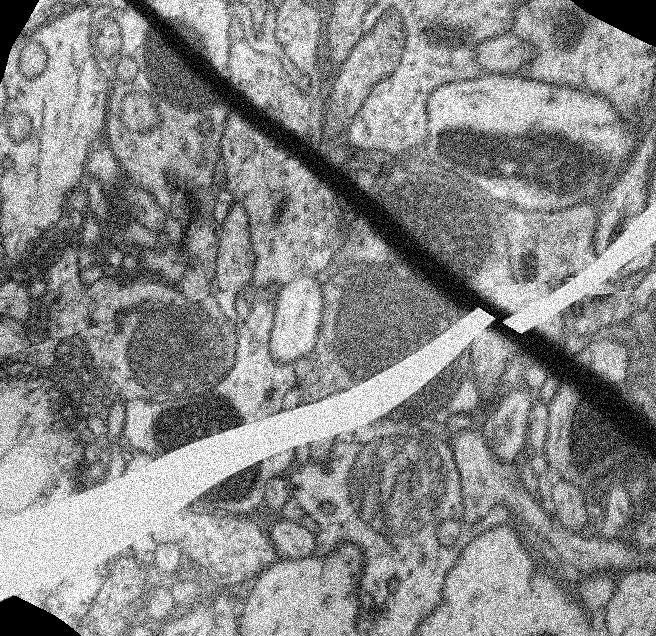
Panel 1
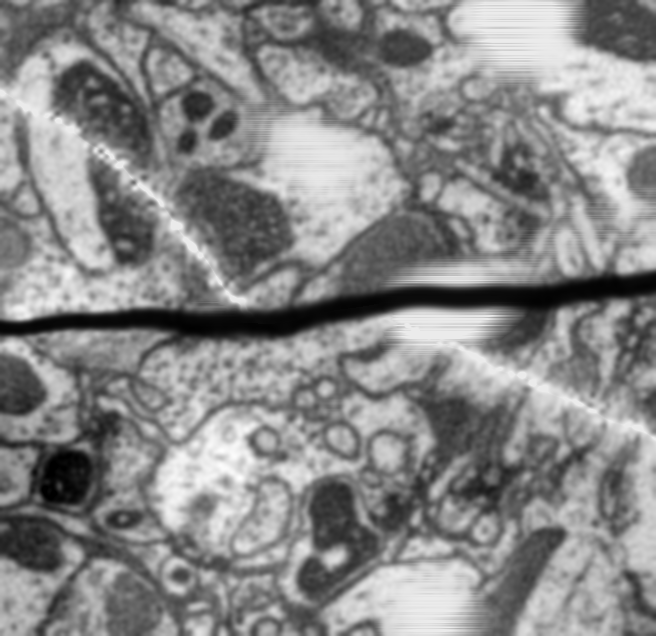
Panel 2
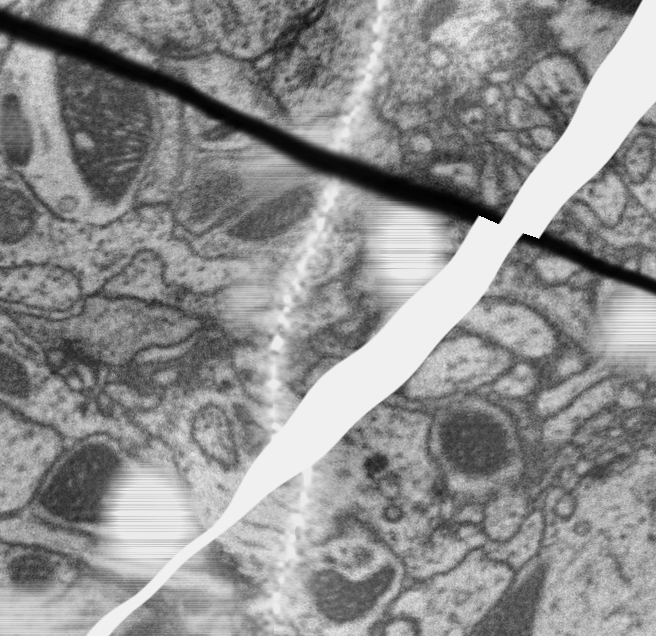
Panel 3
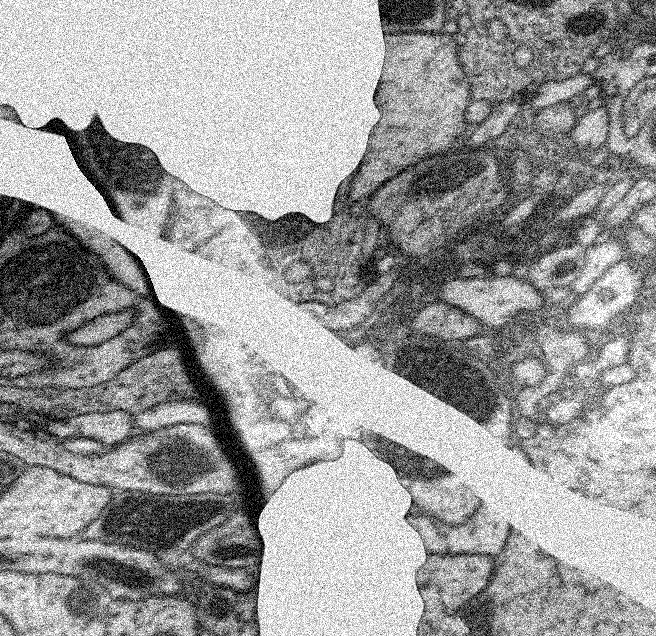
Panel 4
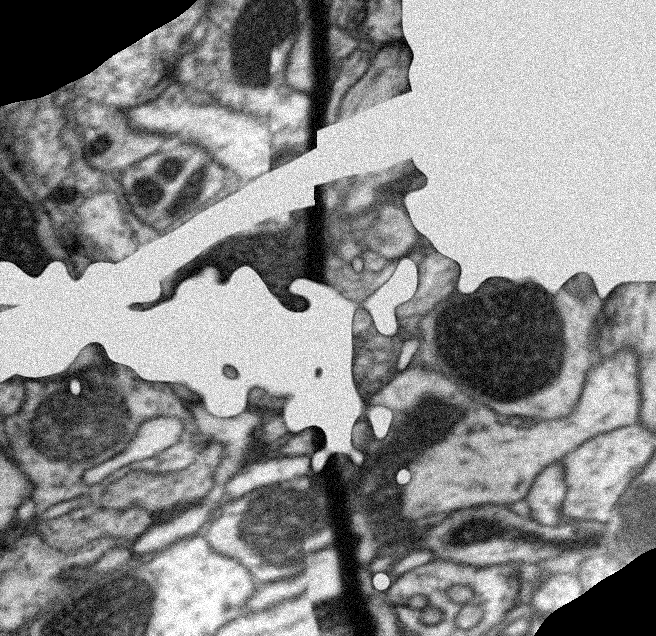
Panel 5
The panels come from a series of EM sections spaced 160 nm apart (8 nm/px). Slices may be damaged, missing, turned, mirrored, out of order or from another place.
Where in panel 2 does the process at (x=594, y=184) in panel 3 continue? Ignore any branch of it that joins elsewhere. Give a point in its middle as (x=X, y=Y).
(x=567, y=248)

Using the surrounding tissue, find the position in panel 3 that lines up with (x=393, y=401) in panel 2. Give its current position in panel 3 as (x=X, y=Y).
(x=405, y=425)

